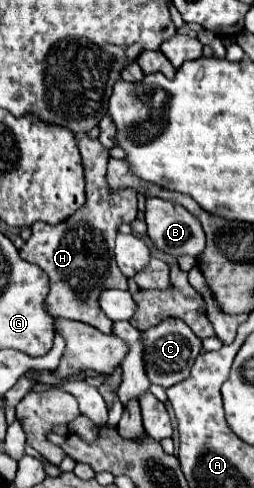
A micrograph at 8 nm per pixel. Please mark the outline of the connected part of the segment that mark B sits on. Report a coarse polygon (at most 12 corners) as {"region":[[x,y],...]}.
{"region":[[147,197],[145,223],[167,255],[197,257],[201,223],[179,203]]}

